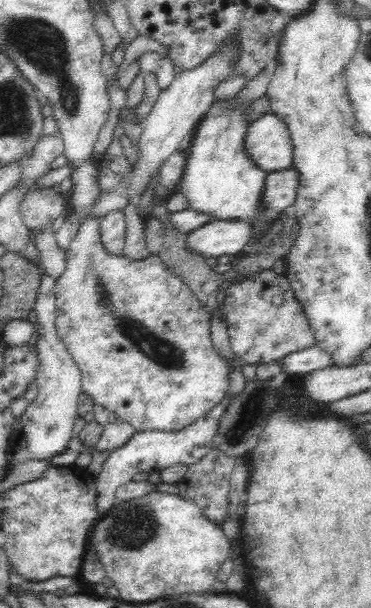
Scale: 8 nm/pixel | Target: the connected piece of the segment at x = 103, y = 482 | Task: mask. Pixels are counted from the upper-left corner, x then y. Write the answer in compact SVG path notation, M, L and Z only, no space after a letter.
M223 399L217 403L208 413L194 420L190 425L176 431L138 431L130 437L130 441L112 451L110 458L104 464L103 469L96 475L96 508L98 519L104 519L104 515L115 505L115 493L118 487L131 481L138 473L149 474L152 471L159 472L174 465L196 465L212 447L212 438L216 433L218 418L224 411L229 399Z

